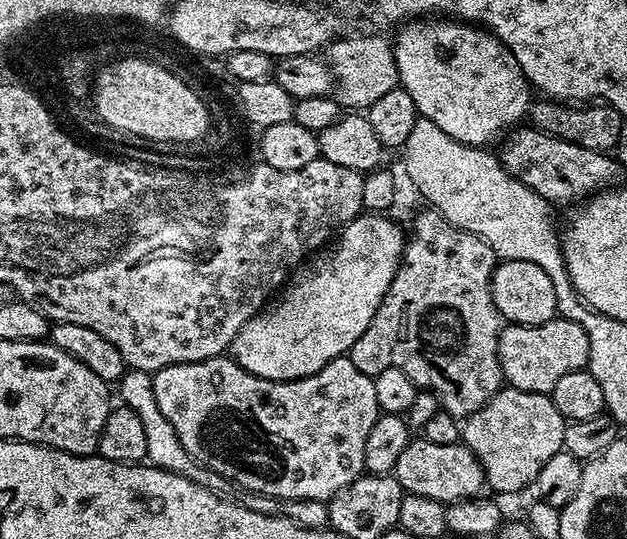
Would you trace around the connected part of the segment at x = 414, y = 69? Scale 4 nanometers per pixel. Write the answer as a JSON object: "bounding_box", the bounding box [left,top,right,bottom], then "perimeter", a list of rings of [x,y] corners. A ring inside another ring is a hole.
{"bounding_box":[391,18,531,146],"perimeter":[[[418,18],[400,25],[395,35],[397,41],[392,41],[391,51],[395,54],[397,79],[400,87],[411,94],[418,117],[429,119],[453,139],[476,146],[491,145],[497,135],[520,125],[524,116],[526,119],[531,108],[531,85],[521,73],[519,62],[515,62],[515,54],[489,29],[456,18]]]}

